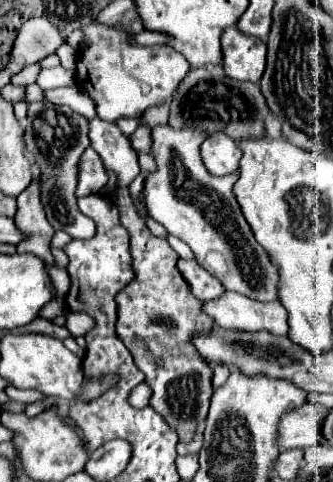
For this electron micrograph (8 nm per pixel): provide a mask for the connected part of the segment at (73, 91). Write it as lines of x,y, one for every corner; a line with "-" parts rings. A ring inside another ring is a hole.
77,85
45,91
45,99
51,101
51,103
55,103
55,105
67,105
67,107
71,107
73,111
85,115
87,119
97,117
93,99
87,95
87,91
83,91
83,89
77,87

